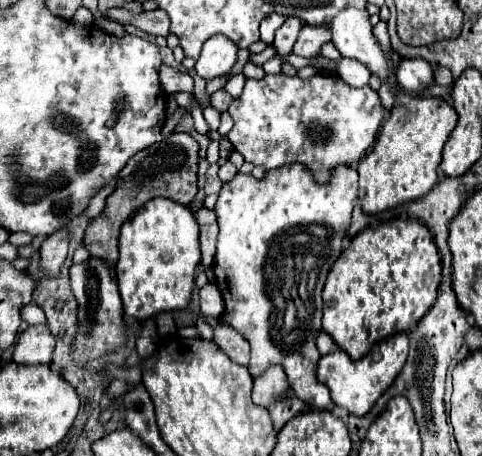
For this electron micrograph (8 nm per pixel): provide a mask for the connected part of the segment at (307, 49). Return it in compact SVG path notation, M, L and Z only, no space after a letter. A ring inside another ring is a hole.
M305 24L301 34L299 34L299 40L295 42L293 46L293 52L297 56L303 56L303 58L313 58L321 52L321 46L325 42L331 40L331 34L325 26L309 26Z

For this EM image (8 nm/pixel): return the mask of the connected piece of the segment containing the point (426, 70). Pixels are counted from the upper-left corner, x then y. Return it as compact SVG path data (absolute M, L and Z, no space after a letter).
M403 58L397 66L397 84L407 92L421 92L433 82L433 66L427 60Z

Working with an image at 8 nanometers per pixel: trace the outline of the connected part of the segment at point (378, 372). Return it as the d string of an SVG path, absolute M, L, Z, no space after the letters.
M405 332L391 334L389 338L377 342L377 346L373 346L373 350L369 350L369 354L357 362L353 362L349 354L345 354L345 350L333 348L327 356L321 356L317 378L331 390L335 406L347 408L355 416L365 416L373 408L377 398L393 384L395 376L401 372L407 360L407 352L409 352L409 340Z

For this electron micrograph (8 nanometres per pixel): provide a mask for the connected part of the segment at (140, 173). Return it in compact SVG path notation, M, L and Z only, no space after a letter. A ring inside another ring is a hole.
M173 132L169 138L163 138L159 144L149 146L149 150L137 152L125 168L117 176L117 186L115 190L107 196L107 204L101 216L97 216L85 230L85 240L83 246L87 252L95 258L101 258L109 268L115 266L119 254L117 254L117 240L119 240L119 230L123 222L137 212L145 202L151 198L169 198L175 200L183 206L189 206L193 198L199 192L199 180L197 180L197 156L199 144L189 136L189 134L177 134Z

